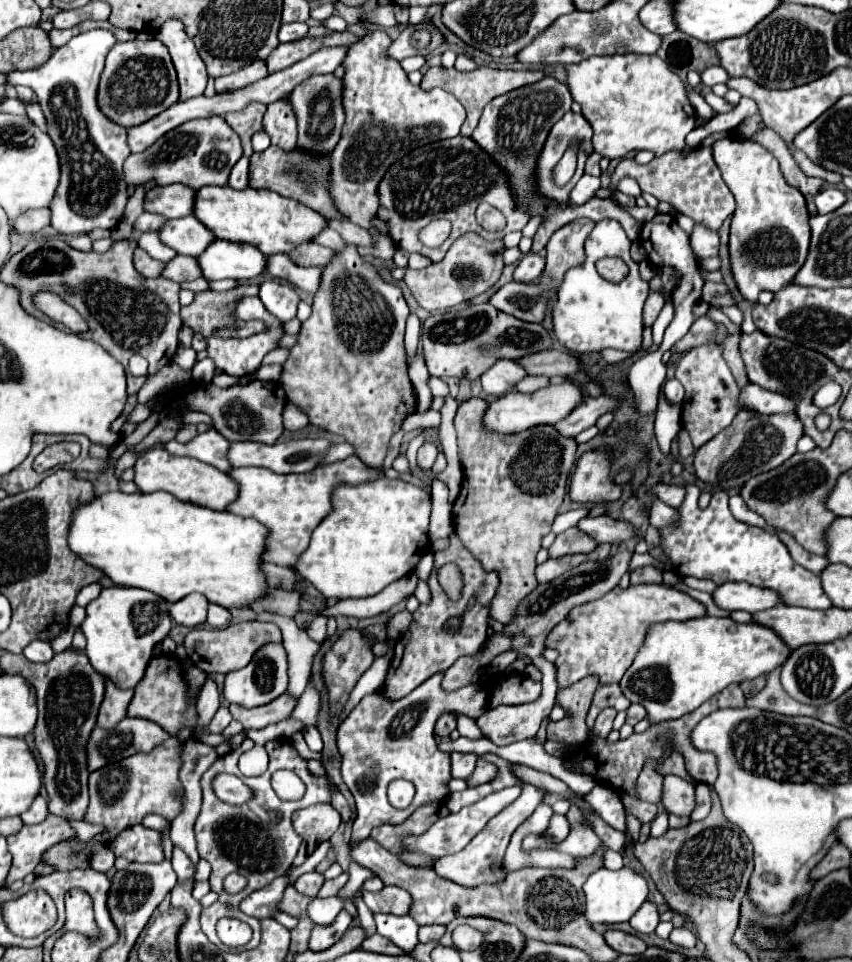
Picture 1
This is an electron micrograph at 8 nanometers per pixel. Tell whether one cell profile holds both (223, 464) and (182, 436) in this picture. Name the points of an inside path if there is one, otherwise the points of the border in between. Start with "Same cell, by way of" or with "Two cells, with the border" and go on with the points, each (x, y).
Two cells, with the border (175, 441), (187, 444), (189, 441), (192, 441), (192, 438), (201, 433), (206, 433), (211, 428)

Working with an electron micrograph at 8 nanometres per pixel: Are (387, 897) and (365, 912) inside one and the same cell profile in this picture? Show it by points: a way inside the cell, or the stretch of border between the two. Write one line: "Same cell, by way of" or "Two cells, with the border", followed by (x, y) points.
Two cells, with the border (361, 890), (362, 898), (365, 902), (365, 905), (369, 907), (369, 909), (371, 909), (371, 911), (374, 914)

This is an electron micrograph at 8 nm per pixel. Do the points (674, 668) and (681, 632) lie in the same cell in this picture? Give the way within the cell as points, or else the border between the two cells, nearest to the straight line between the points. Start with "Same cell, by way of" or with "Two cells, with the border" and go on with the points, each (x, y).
Same cell, by way of (686, 650)

